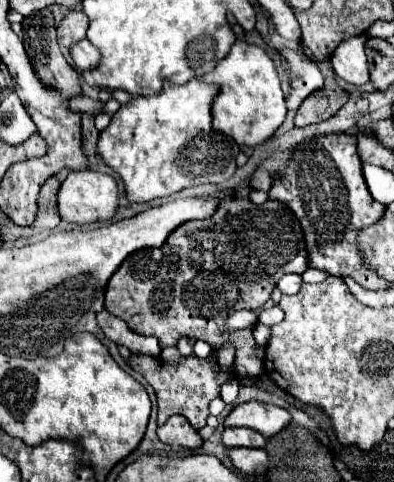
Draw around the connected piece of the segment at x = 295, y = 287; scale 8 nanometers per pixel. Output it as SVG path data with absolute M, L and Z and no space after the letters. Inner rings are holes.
M283 275L279 281L277 281L277 287L283 295L293 295L299 291L301 287L301 275Z

